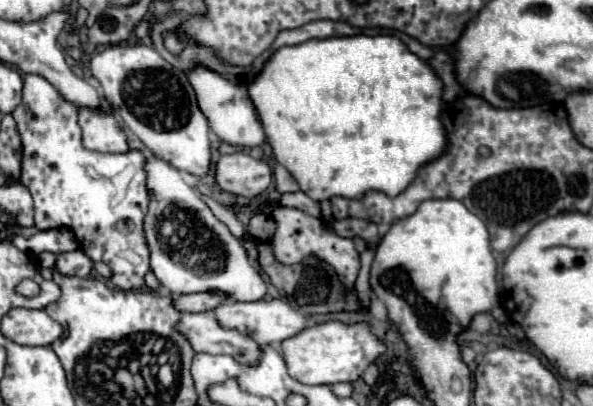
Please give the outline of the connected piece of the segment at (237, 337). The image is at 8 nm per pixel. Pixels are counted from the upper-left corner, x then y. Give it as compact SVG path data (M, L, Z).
M211 312L183 314L175 328L195 352L229 354L239 362L255 362L259 356L259 346L251 338L237 330L223 330Z

